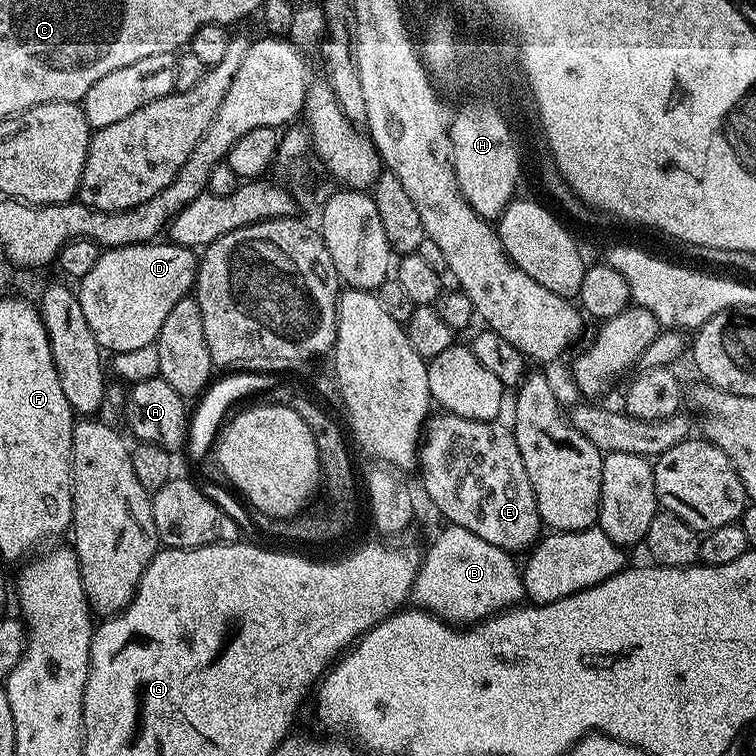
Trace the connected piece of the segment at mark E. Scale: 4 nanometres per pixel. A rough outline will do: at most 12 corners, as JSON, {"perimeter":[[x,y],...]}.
{"perimeter":[[441,411],[418,453],[428,500],[503,551],[542,521],[507,423]]}

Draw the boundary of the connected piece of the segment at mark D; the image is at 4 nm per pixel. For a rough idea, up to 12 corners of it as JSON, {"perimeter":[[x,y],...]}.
{"perimeter":[[171,242],[101,251],[76,297],[108,354],[155,344],[193,291]]}

